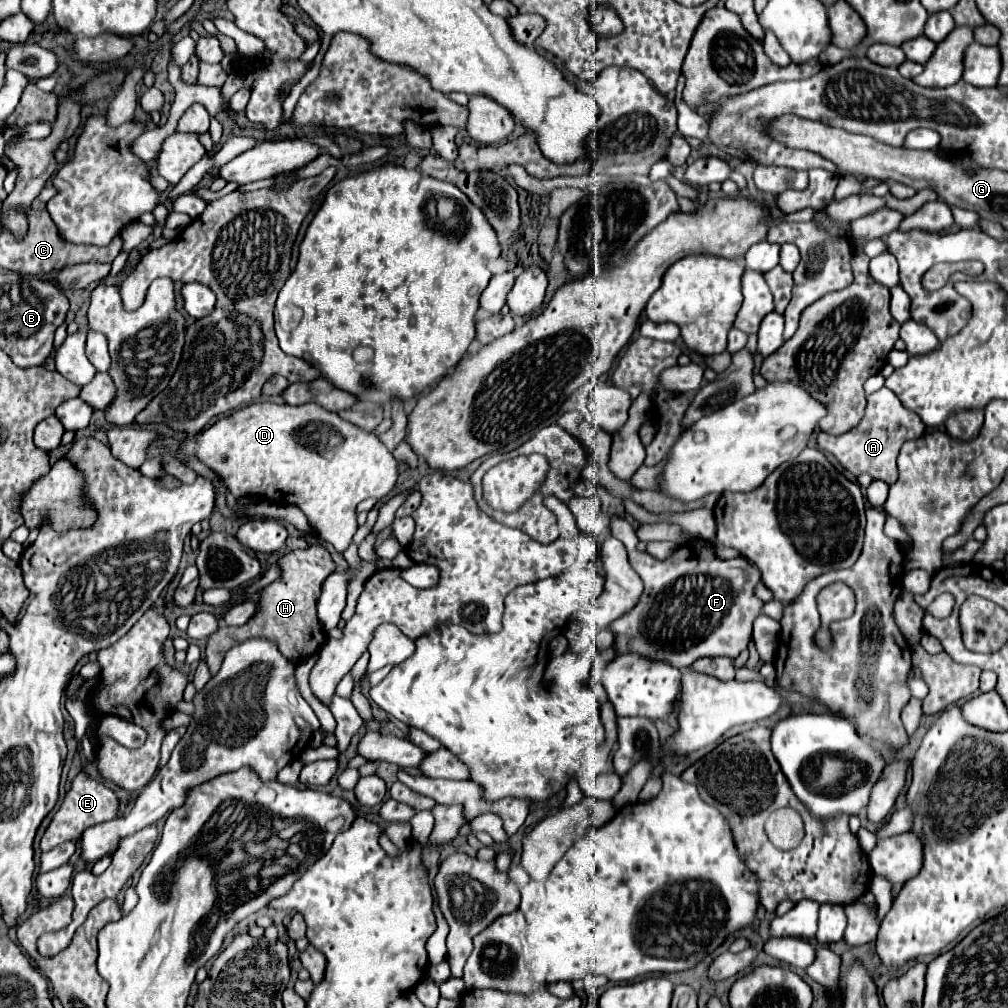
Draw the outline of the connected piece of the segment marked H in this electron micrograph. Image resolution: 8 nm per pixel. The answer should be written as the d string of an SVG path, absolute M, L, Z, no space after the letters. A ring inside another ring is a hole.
M310 545L306 549L290 551L284 557L280 557L278 567L280 567L282 575L274 583L264 587L260 601L258 601L258 611L254 613L254 617L250 617L250 621L240 627L218 629L208 639L206 665L212 675L216 675L220 671L222 659L228 649L250 637L270 637L270 641L278 641L282 655L294 665L316 655L322 649L322 645L326 643L326 633L316 615L316 601L320 597L320 587L322 587L324 579L328 575L332 575L336 569L336 563L332 561L330 553L320 545Z

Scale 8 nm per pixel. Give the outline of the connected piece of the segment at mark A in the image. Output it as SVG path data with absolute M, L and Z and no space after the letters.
M882 387L880 391L876 391L868 397L866 415L856 429L852 429L850 433L838 435L838 437L820 433L818 447L822 451L830 451L840 461L840 465L846 471L850 471L852 475L868 473L874 479L880 479L880 481L892 485L898 479L896 457L898 457L902 443L908 439L918 439L924 431L926 431L926 425L922 423L922 419L916 413L910 413L890 389Z

